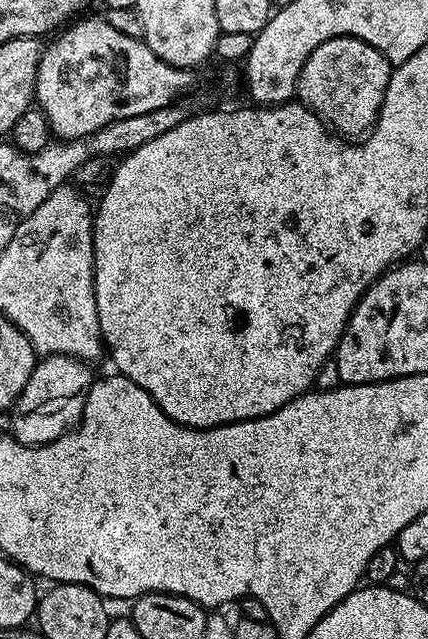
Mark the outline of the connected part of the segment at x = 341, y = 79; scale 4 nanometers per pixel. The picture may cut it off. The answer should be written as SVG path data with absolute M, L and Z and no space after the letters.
M339 36L327 39L310 54L299 72L296 84L297 99L307 105L331 127L336 126L339 133L346 138L358 138L365 135L375 124L382 102L385 100L386 86L392 76L392 65L376 47L362 42L356 36Z

